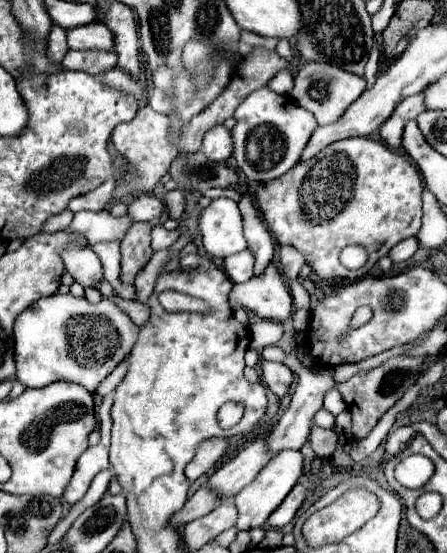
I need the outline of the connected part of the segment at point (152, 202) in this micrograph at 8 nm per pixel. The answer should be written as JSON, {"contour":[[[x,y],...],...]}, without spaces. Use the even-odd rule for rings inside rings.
{"contour":[[[139,196],[137,200],[133,200],[129,204],[129,214],[135,222],[157,222],[161,220],[165,212],[165,206],[163,206],[163,200],[155,198],[155,196]]]}

